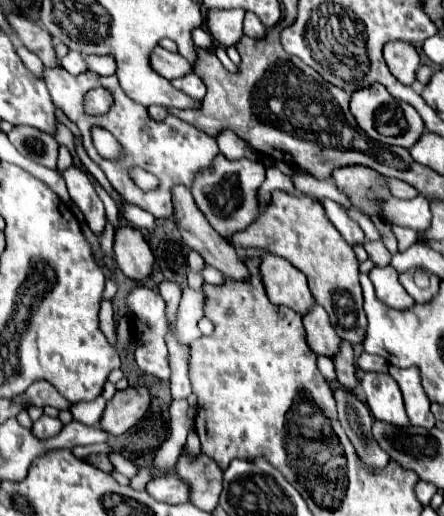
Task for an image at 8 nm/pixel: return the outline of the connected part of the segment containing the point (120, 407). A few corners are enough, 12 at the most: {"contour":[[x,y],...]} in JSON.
{"contour":[[146,387],[116,391],[98,425],[122,435],[146,415]]}

